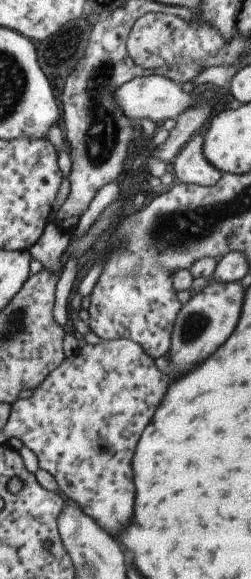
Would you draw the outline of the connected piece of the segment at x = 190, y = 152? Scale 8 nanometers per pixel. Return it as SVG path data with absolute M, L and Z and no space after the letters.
M202 133L191 136L171 160L171 164L168 168L171 170L173 176L176 177L178 182L203 187L217 185L218 179L221 177L222 173L217 171L217 169L215 169L212 165L209 165L207 160L203 157L201 149L202 141Z

